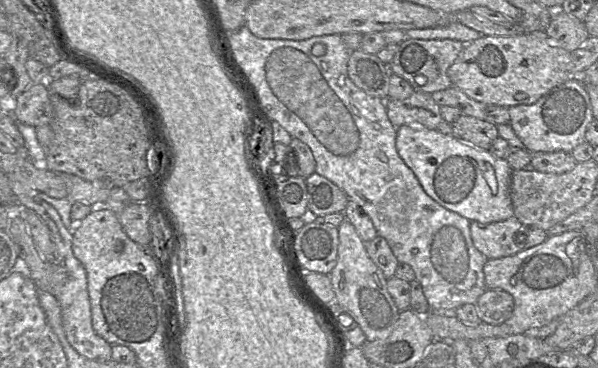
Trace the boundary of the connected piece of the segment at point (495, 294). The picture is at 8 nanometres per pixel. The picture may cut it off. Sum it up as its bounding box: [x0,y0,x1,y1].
[475,289,514,325]

